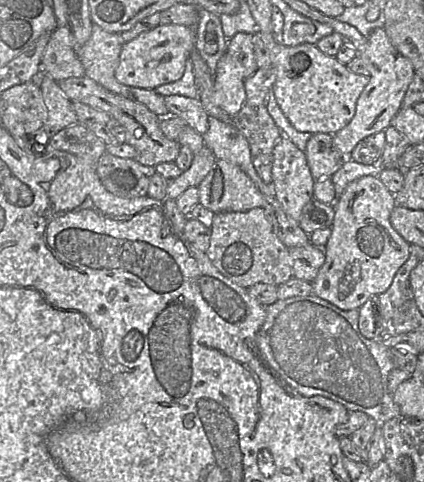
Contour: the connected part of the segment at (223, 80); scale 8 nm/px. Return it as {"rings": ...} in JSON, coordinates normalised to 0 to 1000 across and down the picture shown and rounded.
{"rings":[[[559,68],[538,85],[535,108],[517,124],[507,147],[507,216],[547,243],[578,212],[578,166],[611,141],[594,83],[592,71]]]}

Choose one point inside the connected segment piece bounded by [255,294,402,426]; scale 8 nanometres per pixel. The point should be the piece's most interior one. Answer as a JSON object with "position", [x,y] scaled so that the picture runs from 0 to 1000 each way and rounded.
{"position":[743,720]}

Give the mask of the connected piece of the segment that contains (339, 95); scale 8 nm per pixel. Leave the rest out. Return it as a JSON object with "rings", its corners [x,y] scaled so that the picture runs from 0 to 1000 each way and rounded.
{"rings":[[[649,85],[642,131],[653,164],[644,195],[670,239],[705,274],[788,280],[833,245],[840,214],[870,172],[870,158],[830,151],[790,118],[764,112],[745,91],[672,95]]]}

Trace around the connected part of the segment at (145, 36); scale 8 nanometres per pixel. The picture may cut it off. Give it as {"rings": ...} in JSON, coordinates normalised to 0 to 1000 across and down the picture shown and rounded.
{"rings":[[[380,52],[337,66],[288,93],[274,166],[297,178],[366,187],[429,162],[439,127],[458,100],[458,60],[432,52]]]}

